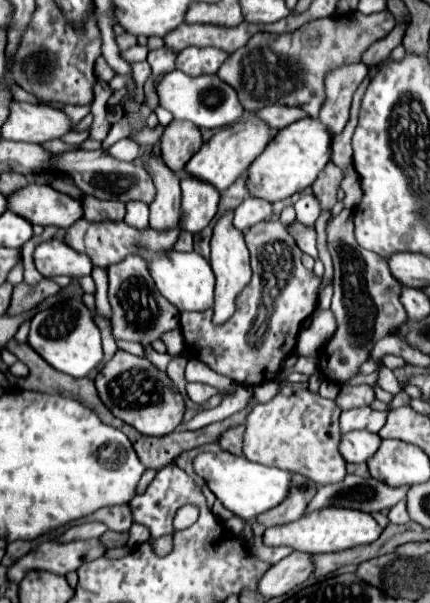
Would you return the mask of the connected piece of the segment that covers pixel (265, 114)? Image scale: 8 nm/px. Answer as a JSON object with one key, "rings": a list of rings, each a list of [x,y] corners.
{"rings":[[[271,104],[271,106],[265,106],[257,112],[253,112],[259,120],[263,120],[265,124],[269,124],[271,128],[275,130],[281,130],[301,118],[305,118],[307,114],[299,108],[289,108],[289,106],[281,106],[281,104]]]}

